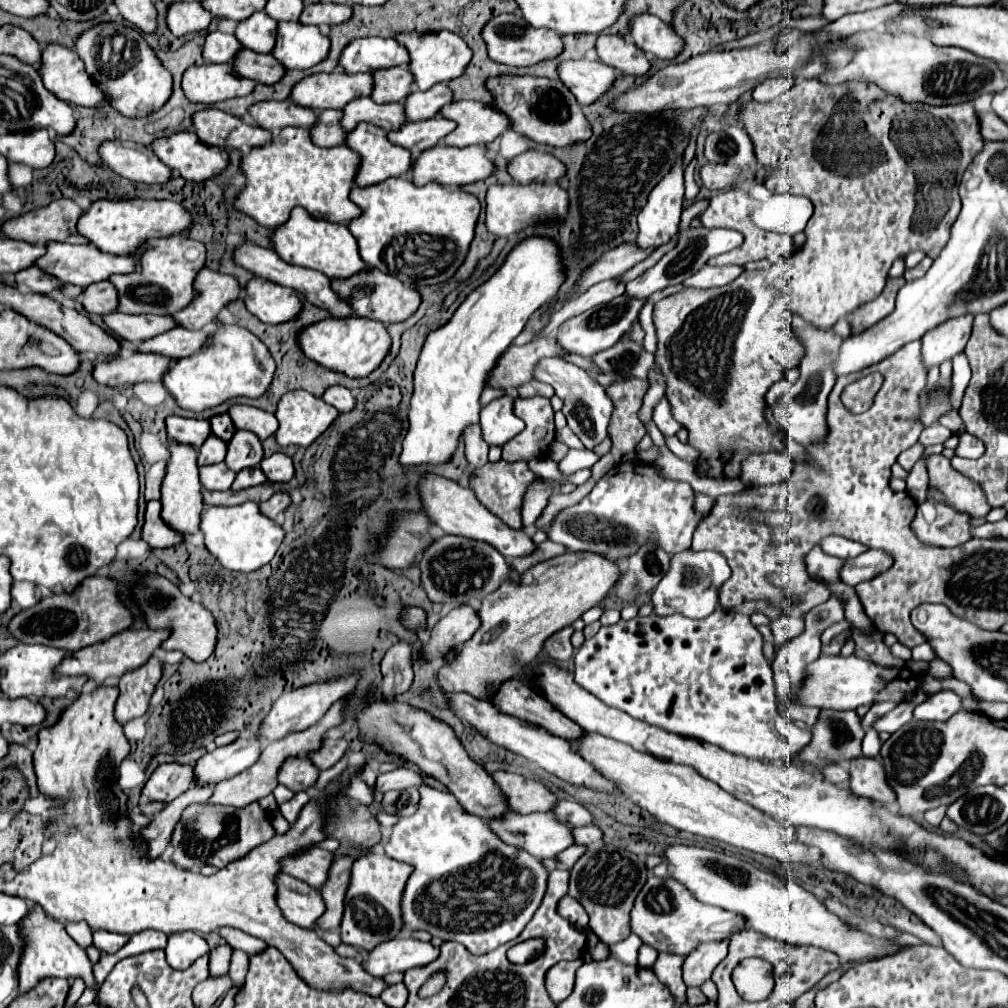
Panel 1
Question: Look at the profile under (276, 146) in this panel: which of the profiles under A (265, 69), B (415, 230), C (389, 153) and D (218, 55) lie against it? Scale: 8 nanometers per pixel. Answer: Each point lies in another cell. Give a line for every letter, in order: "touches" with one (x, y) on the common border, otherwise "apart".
A: apart
B: touches (354, 204)
C: touches (358, 163)
D: apart

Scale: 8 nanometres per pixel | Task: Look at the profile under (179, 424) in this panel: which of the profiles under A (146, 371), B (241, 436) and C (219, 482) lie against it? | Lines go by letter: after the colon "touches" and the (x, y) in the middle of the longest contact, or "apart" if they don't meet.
A: apart
B: apart
C: apart

